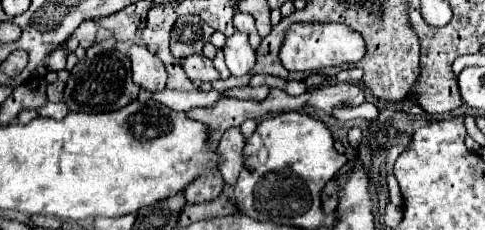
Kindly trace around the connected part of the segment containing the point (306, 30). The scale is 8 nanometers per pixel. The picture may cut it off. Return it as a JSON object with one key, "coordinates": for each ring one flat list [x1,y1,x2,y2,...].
{"coordinates":[[292,23,280,47,280,61,288,71,318,71,342,63,356,63,364,57,366,43,360,33,342,23]]}

